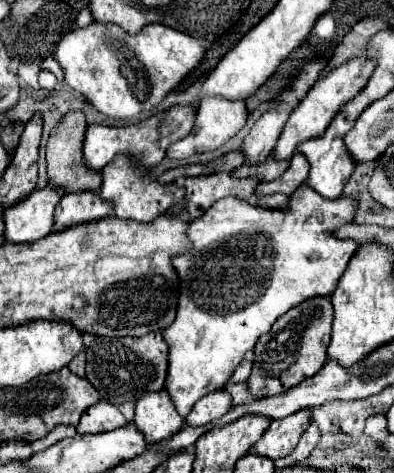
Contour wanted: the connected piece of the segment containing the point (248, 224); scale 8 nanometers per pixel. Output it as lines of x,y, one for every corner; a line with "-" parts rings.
304,183
292,193
292,197
288,197
286,209
252,207
250,203
244,203
244,199
224,197
204,215
200,215
200,219
192,219
188,223
192,249
172,259
172,265
180,275
178,311
174,323
162,333
164,341
168,343
166,391
182,417
192,411
200,397
226,385
244,353
254,349
258,337
268,333
280,315
306,299
332,295
336,283
348,267
350,257
358,249
354,241
334,237
334,231
346,223
352,223
356,209
356,199
324,199

